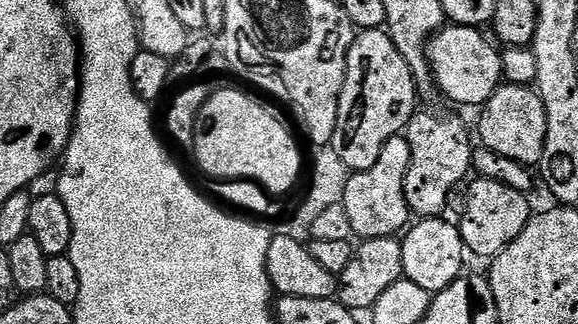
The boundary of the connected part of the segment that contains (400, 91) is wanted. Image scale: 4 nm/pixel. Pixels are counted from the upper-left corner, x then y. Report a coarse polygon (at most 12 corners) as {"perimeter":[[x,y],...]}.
{"perimeter":[[383,28],[351,43],[329,148],[377,163],[417,111],[415,75]]}

